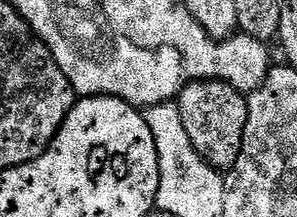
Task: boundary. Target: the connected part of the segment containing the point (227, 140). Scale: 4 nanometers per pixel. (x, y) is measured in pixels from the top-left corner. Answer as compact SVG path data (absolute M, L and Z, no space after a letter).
M197 80L188 84L175 101L191 146L205 161L218 170L228 170L239 162L243 150L243 130L247 130L249 101L246 93L235 90L222 80Z

